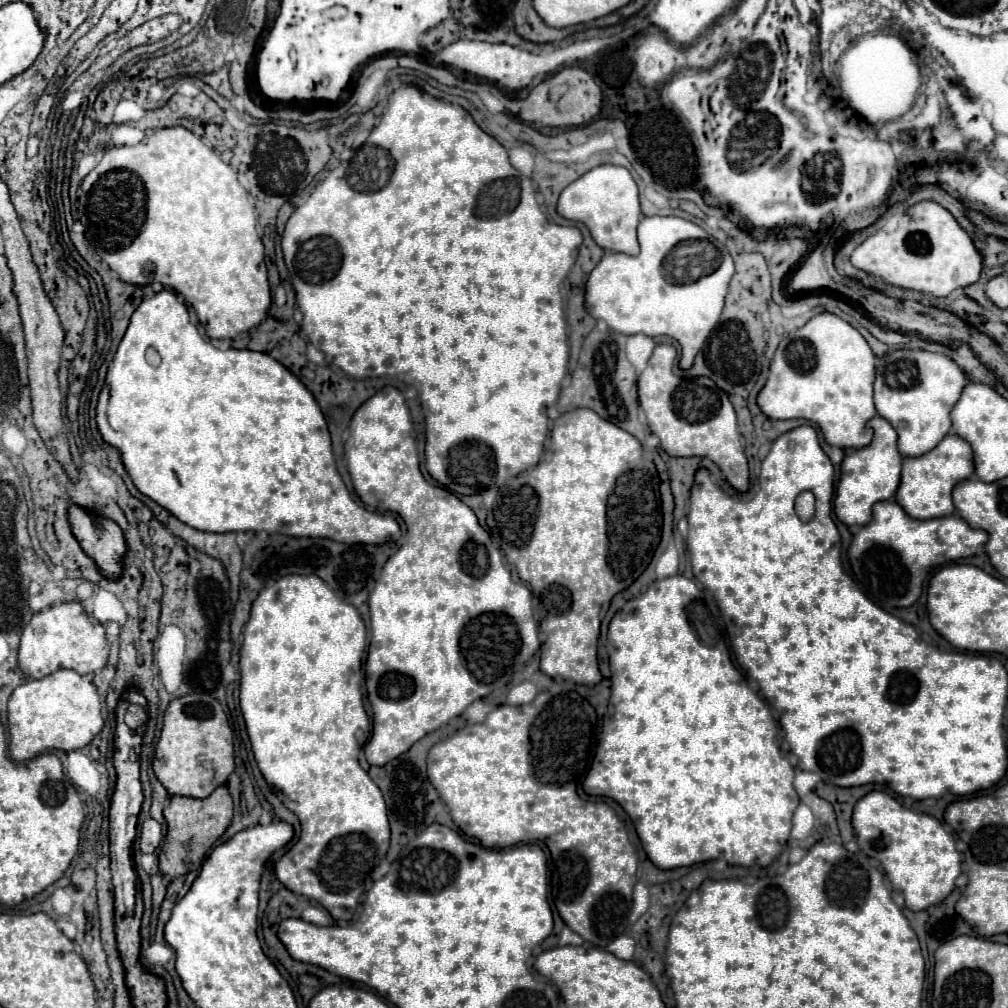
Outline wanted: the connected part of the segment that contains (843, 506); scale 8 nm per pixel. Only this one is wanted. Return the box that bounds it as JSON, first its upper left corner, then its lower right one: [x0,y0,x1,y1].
[834,415,902,525]

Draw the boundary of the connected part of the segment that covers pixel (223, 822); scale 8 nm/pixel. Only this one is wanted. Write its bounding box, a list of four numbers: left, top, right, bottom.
[158,785,232,877]

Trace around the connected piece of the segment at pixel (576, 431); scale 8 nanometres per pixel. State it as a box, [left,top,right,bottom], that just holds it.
[488,409,662,685]

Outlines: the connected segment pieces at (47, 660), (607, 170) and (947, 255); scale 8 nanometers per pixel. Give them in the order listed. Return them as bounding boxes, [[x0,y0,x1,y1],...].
[[18,601,110,679],[558,165,642,255],[852,201,982,297]]

